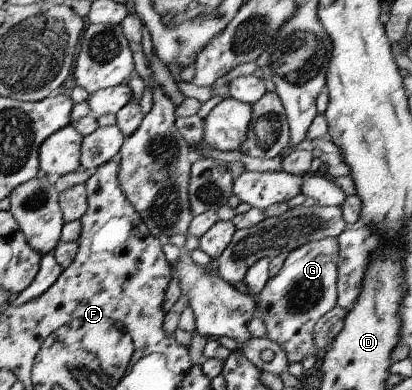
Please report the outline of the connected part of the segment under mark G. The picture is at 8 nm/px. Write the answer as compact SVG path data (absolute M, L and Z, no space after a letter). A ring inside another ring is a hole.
M326 237L322 240L311 242L289 252L283 267L277 275L270 277L264 288L255 296L258 318L265 324L267 339L277 342L285 352L288 365L301 362L307 356L319 355L319 349L314 342L315 324L331 311L338 300L338 253L340 245L336 238Z

